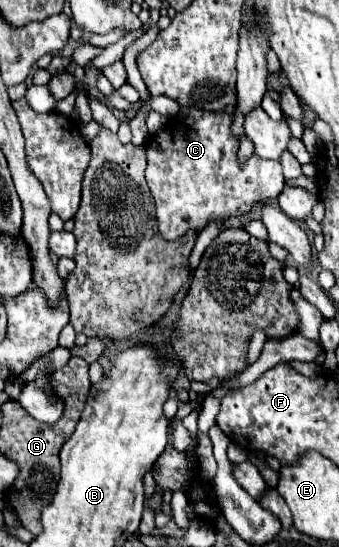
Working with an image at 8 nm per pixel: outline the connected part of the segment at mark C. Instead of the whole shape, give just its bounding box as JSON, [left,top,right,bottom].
[143,106,285,240]

